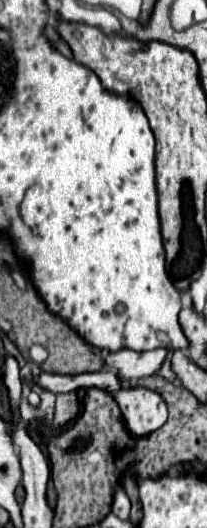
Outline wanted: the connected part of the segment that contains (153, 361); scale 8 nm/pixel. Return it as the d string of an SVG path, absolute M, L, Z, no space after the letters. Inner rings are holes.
M122 349L118 353L110 353L104 357L106 367L114 367L120 381L134 383L142 377L154 375L166 357L166 349L152 349L152 351L130 351Z

